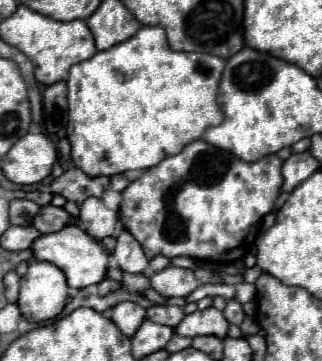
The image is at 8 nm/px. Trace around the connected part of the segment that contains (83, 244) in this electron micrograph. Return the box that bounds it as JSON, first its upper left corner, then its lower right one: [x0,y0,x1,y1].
[30,226,108,288]

